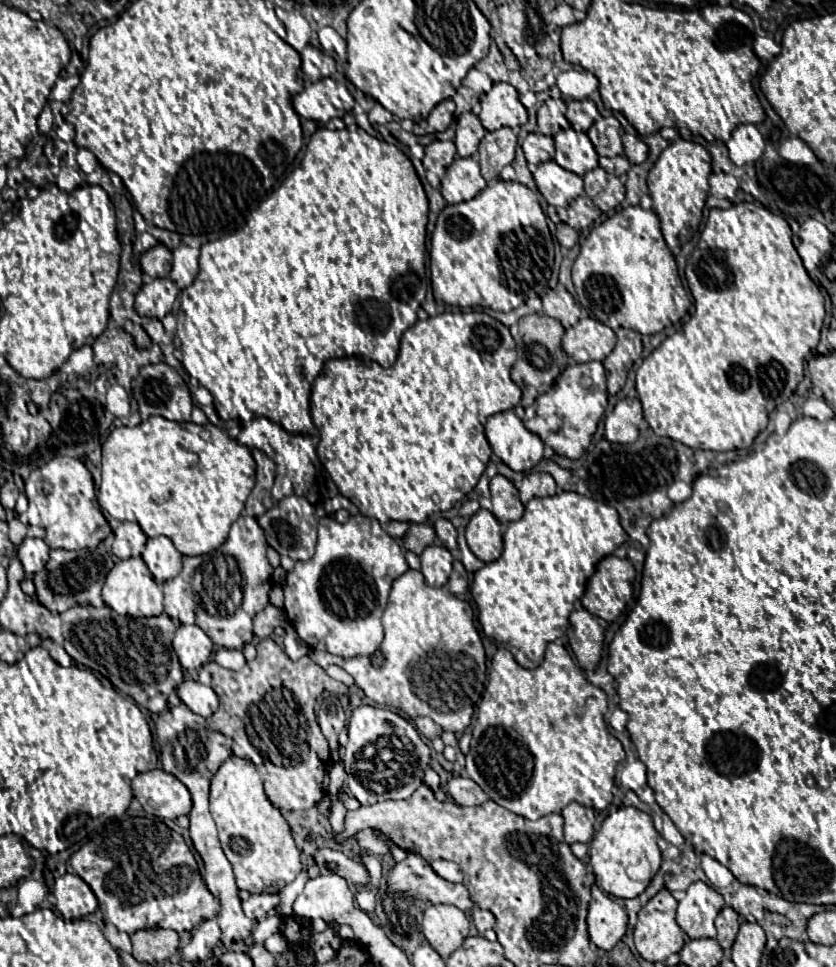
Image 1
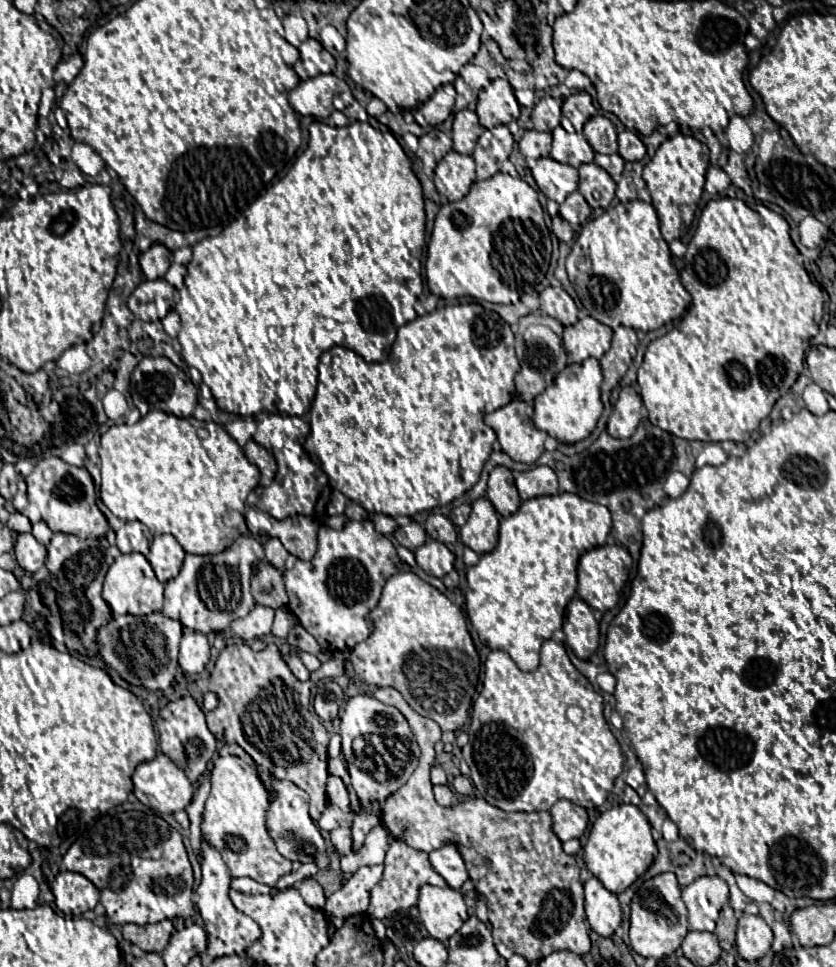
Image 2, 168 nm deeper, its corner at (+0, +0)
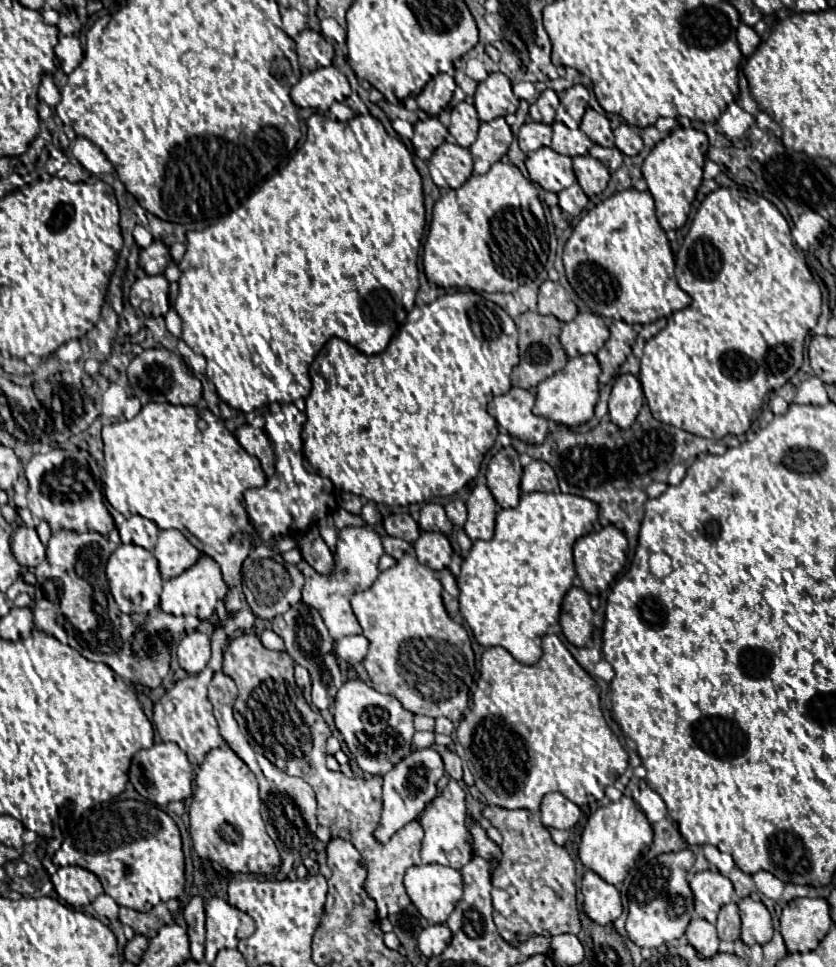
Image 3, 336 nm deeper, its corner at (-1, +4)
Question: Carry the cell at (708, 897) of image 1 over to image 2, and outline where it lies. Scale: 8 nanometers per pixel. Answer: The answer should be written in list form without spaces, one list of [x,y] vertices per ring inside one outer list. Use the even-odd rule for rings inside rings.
[[[699,877],[683,889],[683,901],[689,911],[689,927],[693,931],[715,931],[721,907],[729,901],[729,889],[723,879]]]

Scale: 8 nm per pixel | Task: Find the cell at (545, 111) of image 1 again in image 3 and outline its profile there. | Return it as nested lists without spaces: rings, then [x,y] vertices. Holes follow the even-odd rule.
[[[546,89],[546,91],[540,93],[540,97],[536,99],[536,103],[530,105],[530,117],[534,121],[550,125],[554,121],[558,105],[560,105],[560,100],[556,97],[556,93],[552,89]]]

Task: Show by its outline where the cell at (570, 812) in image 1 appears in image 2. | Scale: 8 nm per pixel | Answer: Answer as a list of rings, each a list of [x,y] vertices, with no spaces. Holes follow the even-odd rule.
[[[557,801],[551,807],[551,817],[553,817],[553,831],[561,841],[569,839],[579,839],[587,831],[587,811],[571,801]]]

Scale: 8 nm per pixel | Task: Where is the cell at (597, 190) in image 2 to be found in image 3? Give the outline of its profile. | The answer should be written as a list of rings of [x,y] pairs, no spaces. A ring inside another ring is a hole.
[[[580,155],[580,157],[574,157],[572,161],[574,161],[576,179],[578,179],[580,187],[584,189],[584,193],[588,197],[600,195],[606,189],[608,179],[610,179],[608,169],[590,155]]]

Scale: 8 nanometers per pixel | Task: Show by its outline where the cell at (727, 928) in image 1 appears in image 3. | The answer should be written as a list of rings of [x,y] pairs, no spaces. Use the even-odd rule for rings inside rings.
[[[728,903],[726,907],[722,907],[722,911],[718,913],[716,927],[718,937],[722,941],[736,941],[740,937],[740,915],[736,903]]]

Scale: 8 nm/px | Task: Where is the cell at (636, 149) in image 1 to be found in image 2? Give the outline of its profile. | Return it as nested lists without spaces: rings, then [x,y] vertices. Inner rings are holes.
[[[621,131],[619,133],[618,153],[625,161],[643,161],[645,145],[641,143],[641,139],[635,133]]]

